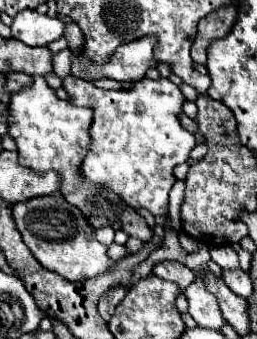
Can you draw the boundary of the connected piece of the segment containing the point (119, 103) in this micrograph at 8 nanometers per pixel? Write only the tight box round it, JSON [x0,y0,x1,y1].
[63,77,197,215]

